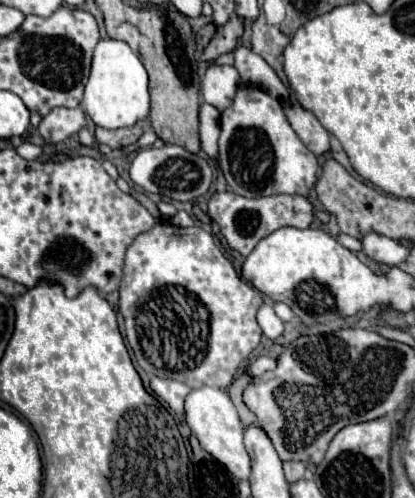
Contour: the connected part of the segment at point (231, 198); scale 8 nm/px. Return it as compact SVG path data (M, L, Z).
M215 192L209 200L209 216L213 222L221 226L221 234L225 236L227 244L237 250L241 256L249 256L251 250L269 236L271 232L295 226L295 228L309 228L315 220L313 204L299 194L275 194L275 196L261 196L261 198L243 198L233 192Z

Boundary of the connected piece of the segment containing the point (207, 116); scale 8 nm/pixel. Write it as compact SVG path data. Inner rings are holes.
M201 104L199 108L199 140L201 140L201 150L209 158L217 158L219 112L209 104Z

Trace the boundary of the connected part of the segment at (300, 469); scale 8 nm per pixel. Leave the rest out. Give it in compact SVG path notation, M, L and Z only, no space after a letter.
M283 462L283 470L285 470L287 482L297 482L305 474L305 466L301 462Z

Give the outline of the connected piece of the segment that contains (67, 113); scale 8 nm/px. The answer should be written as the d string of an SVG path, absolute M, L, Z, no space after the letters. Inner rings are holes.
M55 108L47 118L39 124L39 134L49 142L63 142L71 134L77 134L85 128L85 112L83 108Z

